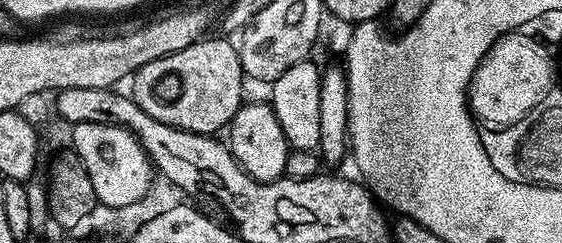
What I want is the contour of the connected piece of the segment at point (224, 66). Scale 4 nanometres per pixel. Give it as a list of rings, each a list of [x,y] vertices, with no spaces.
[[[204,38],[177,54],[145,62],[145,66],[130,77],[129,92],[137,106],[157,118],[157,122],[210,136],[219,134],[222,128],[224,131],[244,103],[243,83],[245,77],[238,47],[232,41],[230,44],[227,40]]]

